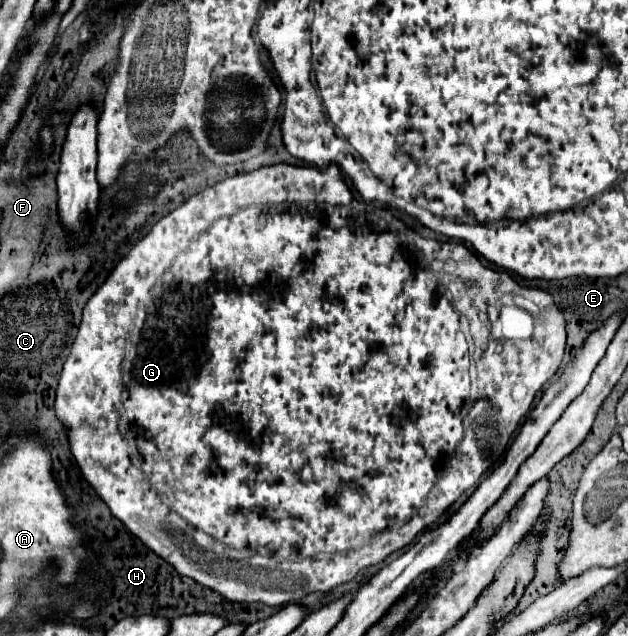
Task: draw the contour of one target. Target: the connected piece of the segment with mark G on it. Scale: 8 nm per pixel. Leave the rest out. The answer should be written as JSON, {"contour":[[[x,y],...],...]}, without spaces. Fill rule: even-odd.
{"contour":[[[335,164],[329,168],[265,166],[249,174],[225,178],[191,196],[177,210],[161,218],[113,268],[95,296],[89,298],[79,334],[59,378],[55,416],[65,426],[71,454],[91,488],[115,518],[181,576],[189,576],[229,600],[265,602],[269,606],[299,602],[309,592],[327,592],[337,584],[349,582],[369,566],[383,562],[391,552],[411,544],[423,528],[433,524],[443,510],[481,480],[495,454],[507,448],[511,434],[517,430],[521,418],[527,416],[535,394],[557,372],[563,360],[565,320],[549,292],[521,286],[507,272],[483,266],[461,242],[427,240],[399,222],[391,212],[369,210],[353,196]],[[513,292],[537,304],[539,326],[529,340],[505,342],[503,352],[495,356],[490,329],[479,318],[479,312],[485,312],[487,304],[501,306],[503,298],[511,298]],[[469,322],[476,322],[476,329],[469,329]],[[493,382],[499,384],[497,390]],[[489,438],[495,442],[489,450],[491,454],[483,450]],[[201,532],[213,538],[211,544],[199,542]]]}

